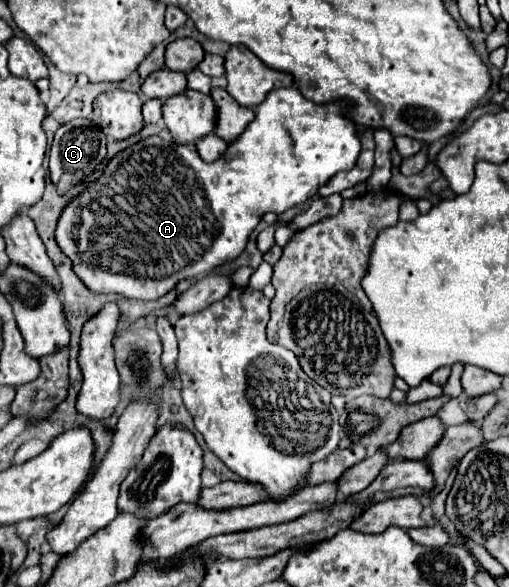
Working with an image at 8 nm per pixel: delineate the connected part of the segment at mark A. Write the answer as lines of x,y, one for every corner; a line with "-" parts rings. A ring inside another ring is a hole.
296,86
290,88
276,88
272,90
266,100
258,106
256,110
256,118
248,124
248,128
228,146
226,154
220,156
220,160
206,164
204,160
200,160
196,146
194,144
174,144
174,142
166,142
160,136
148,136
132,146
128,146
126,150
118,152
114,158
110,158
110,162
106,164
102,176
94,182
90,182
86,186
84,192
80,192
76,198
72,198
66,206
64,212
56,224
56,244
60,246
60,250
72,260
72,270
76,272
76,276
80,276
82,284
86,288
90,288
96,294
120,294
124,298
138,298
138,300
158,300
164,294
168,294
170,290
174,290
174,286
182,280
192,280
198,274
208,274
212,268
218,268
226,262
236,260
242,250
246,248
246,242
252,234
252,230
256,228
256,224
260,222
260,218
266,212
276,212
276,214
284,214
286,210
290,210
292,206
298,206
302,202
306,202
308,198
312,198
318,188
322,184
326,184
328,178
332,178
336,172
342,170
350,170
356,164
356,156
360,154
360,140
358,140
358,132
354,128
354,122
344,116
344,106
342,102
332,102
332,104
314,104
308,102

